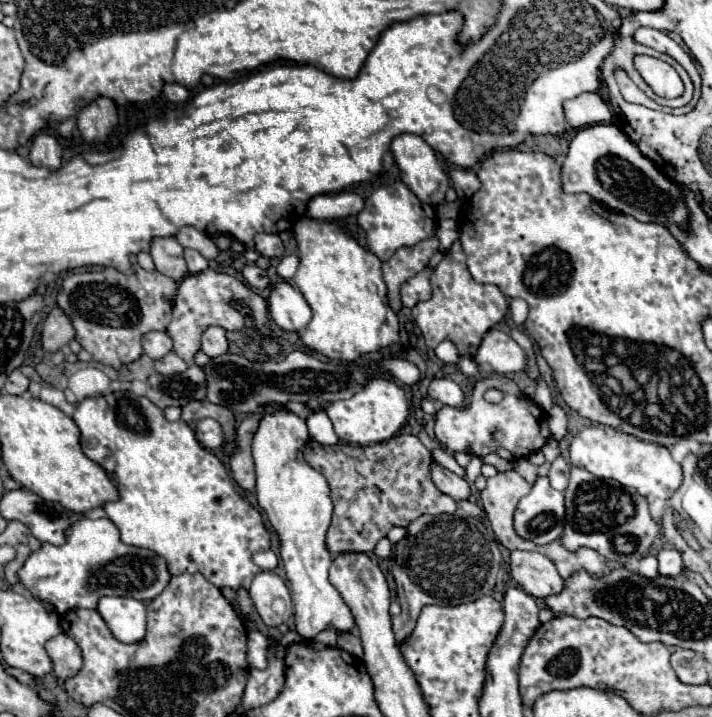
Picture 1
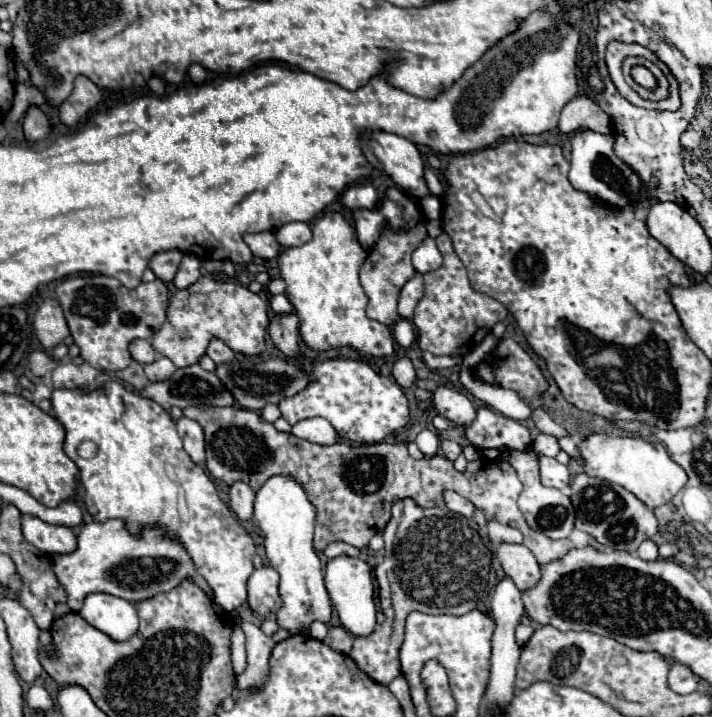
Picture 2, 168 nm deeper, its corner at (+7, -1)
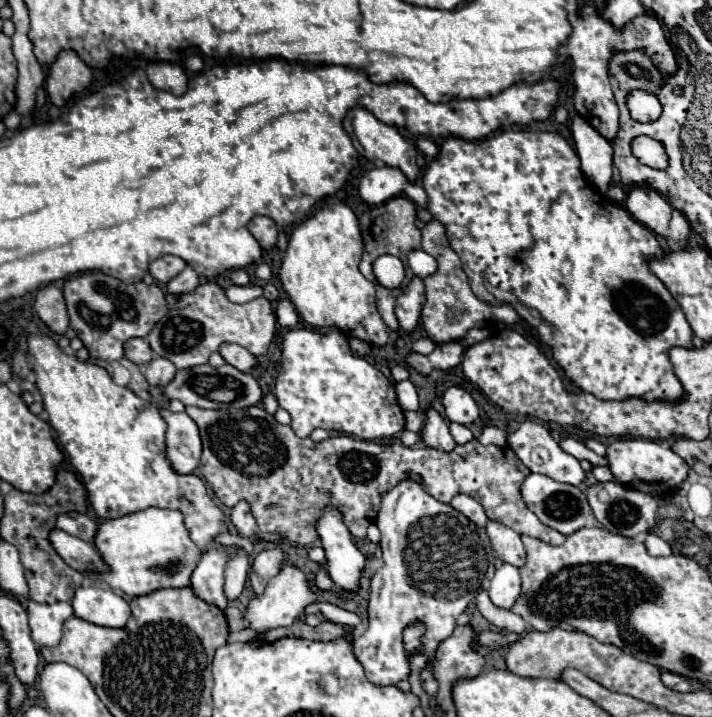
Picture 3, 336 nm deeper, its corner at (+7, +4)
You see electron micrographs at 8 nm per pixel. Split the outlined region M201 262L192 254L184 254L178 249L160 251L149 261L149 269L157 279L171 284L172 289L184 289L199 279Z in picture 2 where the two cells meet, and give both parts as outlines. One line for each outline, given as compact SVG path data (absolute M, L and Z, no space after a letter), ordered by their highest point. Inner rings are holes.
M178 249L160 251L150 259L149 269L152 270L157 279L170 285L176 272L178 272L178 266L182 262L183 255L184 253Z
M184 254L182 262L178 266L178 272L171 283L171 287L174 290L184 289L192 285L199 279L203 272L201 272L201 262L192 254Z

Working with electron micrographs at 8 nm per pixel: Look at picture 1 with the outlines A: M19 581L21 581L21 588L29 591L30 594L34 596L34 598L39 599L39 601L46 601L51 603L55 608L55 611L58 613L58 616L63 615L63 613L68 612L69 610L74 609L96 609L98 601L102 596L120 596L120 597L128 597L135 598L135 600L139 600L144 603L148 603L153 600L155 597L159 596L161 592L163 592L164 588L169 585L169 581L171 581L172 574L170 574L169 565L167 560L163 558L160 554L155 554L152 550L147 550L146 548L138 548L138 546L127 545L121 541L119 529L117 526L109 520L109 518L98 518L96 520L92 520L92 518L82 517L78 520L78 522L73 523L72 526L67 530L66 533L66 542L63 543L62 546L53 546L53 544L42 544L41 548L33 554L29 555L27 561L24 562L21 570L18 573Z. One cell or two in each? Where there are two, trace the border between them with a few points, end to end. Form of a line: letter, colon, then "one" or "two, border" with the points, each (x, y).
A: one

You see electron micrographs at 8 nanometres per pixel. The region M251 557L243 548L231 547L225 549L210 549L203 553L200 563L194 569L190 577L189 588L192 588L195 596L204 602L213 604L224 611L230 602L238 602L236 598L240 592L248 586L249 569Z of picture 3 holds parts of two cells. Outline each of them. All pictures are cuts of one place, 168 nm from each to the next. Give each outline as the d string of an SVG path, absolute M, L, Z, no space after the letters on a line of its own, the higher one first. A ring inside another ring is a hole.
M239 547L210 549L203 553L200 563L190 577L189 588L204 602L224 611L229 606L224 592L226 563L233 558Z
M238 549L237 554L226 563L225 567L225 583L224 592L229 602L238 602L236 598L240 596L240 592L248 586L249 569L251 557L247 555L245 549Z

